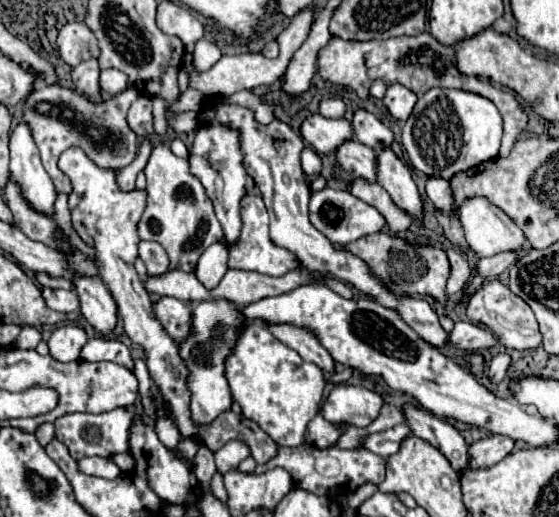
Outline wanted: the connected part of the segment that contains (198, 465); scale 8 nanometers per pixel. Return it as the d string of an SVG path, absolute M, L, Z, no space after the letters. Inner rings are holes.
M200 445L200 451L194 459L194 473L196 473L198 481L202 483L204 493L212 493L210 483L212 483L212 477L216 473L216 463L214 463L214 453L204 445Z

